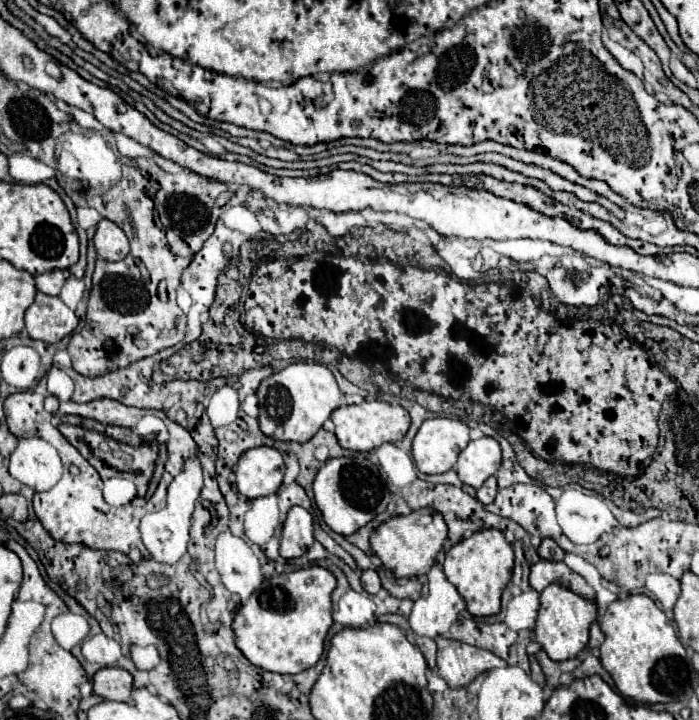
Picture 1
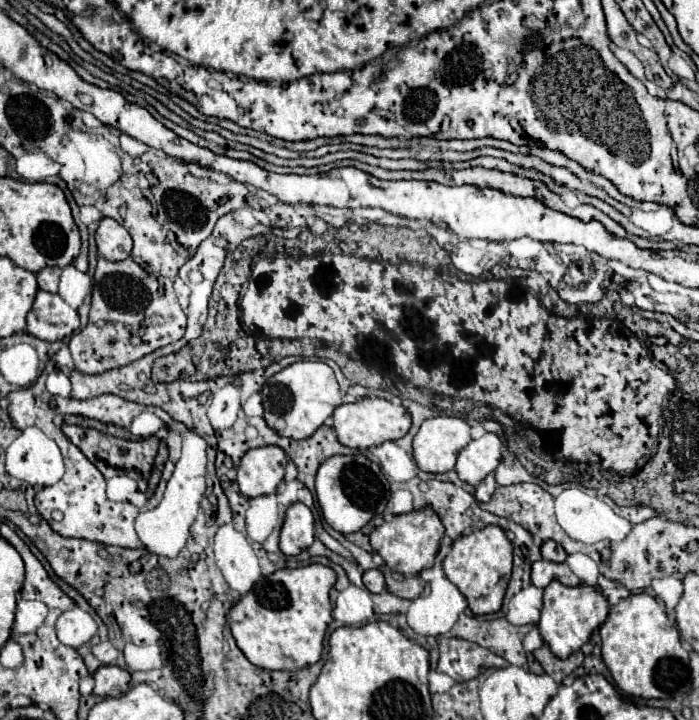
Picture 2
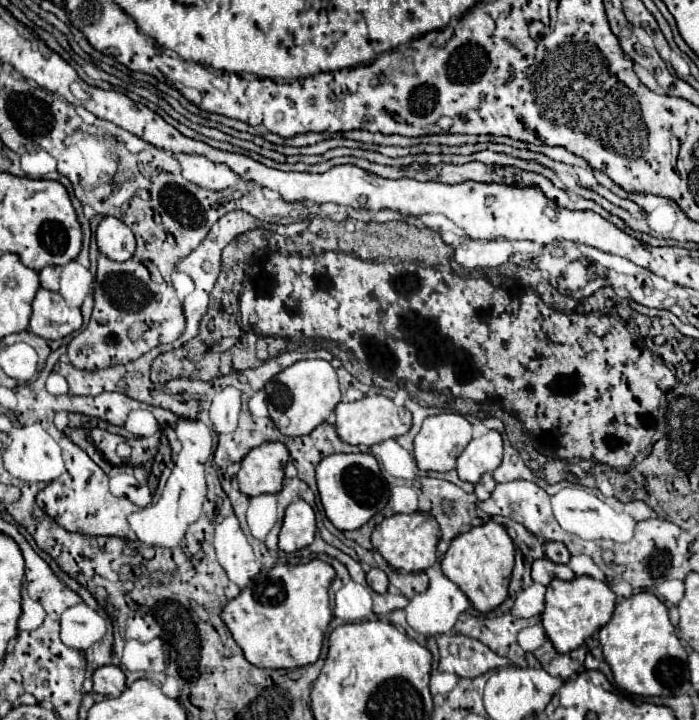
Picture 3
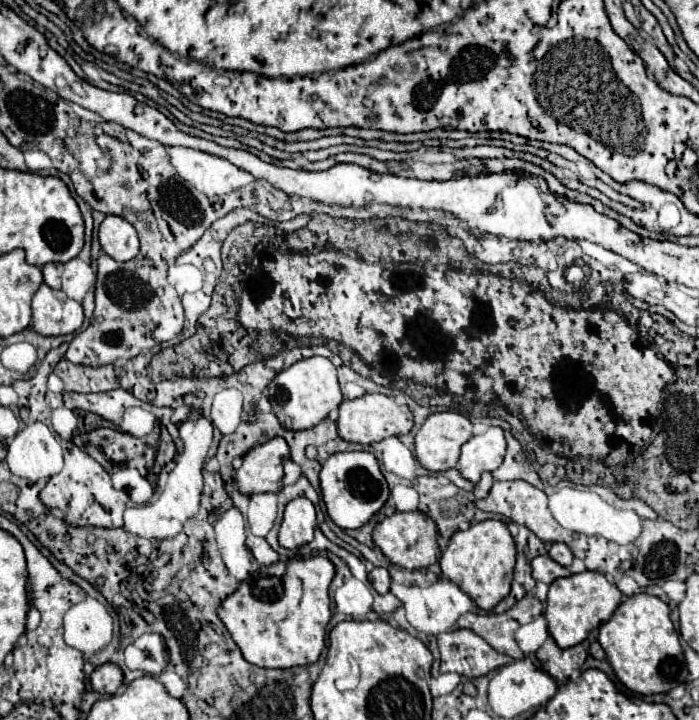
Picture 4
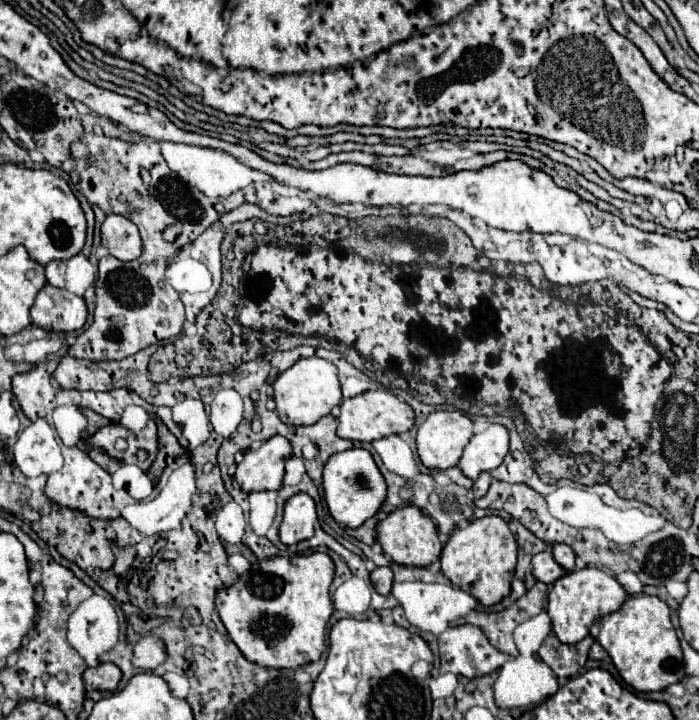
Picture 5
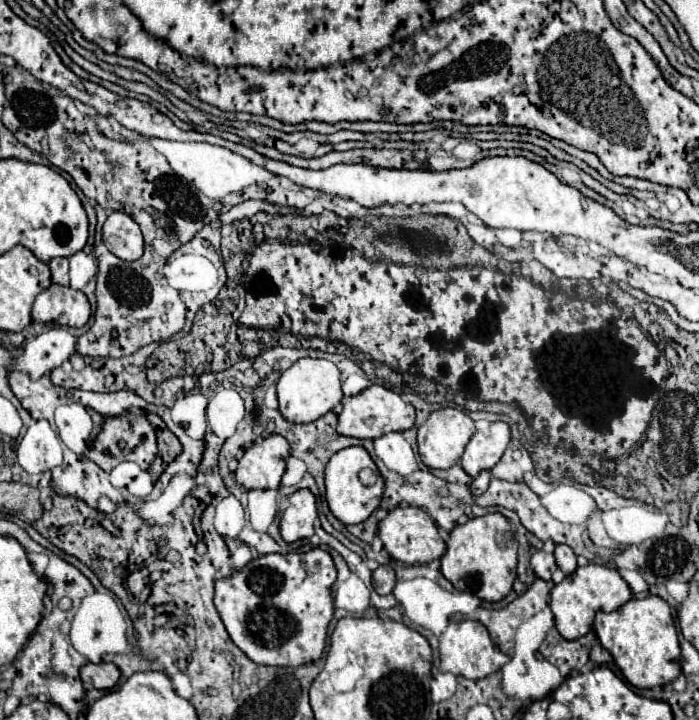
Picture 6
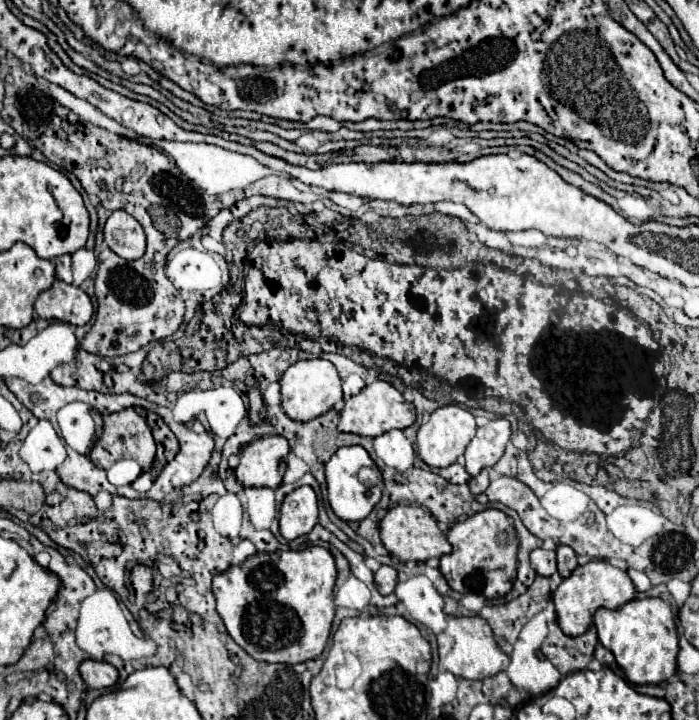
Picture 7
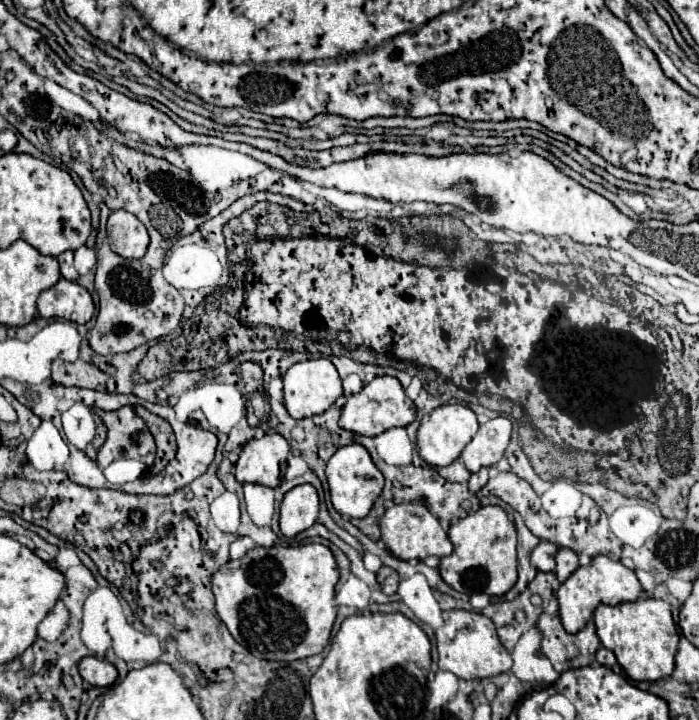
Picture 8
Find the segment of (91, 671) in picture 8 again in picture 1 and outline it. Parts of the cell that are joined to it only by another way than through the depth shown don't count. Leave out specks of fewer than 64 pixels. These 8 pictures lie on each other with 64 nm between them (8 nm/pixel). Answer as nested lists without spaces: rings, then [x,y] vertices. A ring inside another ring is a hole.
[[[100,668],[94,674],[94,694],[106,700],[128,700],[132,692],[132,676],[124,668]]]

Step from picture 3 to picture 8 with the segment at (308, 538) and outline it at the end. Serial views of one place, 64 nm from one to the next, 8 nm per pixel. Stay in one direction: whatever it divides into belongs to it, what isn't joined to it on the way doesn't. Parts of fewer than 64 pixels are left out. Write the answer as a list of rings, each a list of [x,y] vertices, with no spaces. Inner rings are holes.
[[[312,484],[294,486],[284,494],[280,506],[280,530],[292,538],[298,532],[310,528],[318,518],[318,492]]]

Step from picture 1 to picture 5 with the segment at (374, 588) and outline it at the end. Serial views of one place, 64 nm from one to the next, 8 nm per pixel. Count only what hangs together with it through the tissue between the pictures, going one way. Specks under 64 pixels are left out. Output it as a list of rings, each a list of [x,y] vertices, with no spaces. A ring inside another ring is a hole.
[[[382,566],[382,568],[376,568],[370,574],[370,582],[372,582],[372,586],[376,588],[378,594],[390,594],[392,582],[394,582],[394,574],[392,574],[392,570],[388,566]]]

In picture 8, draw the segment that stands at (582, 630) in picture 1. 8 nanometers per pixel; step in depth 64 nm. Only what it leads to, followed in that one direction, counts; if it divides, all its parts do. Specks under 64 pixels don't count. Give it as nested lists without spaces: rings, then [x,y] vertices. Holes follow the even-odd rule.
[[[598,554],[592,558],[588,566],[580,566],[556,592],[558,604],[560,604],[560,620],[566,628],[566,632],[574,634],[584,628],[584,624],[590,620],[592,612],[598,608],[598,604],[622,604],[622,602],[634,602],[642,596],[642,584],[636,578],[634,570],[624,566],[620,560],[610,558],[606,554]]]

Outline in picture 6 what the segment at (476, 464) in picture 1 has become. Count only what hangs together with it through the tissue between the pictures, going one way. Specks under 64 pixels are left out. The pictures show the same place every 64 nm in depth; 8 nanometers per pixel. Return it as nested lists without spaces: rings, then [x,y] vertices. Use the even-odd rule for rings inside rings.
[[[492,422],[486,430],[478,430],[462,456],[462,468],[476,478],[482,470],[492,470],[502,458],[510,442],[510,426],[506,422]]]

